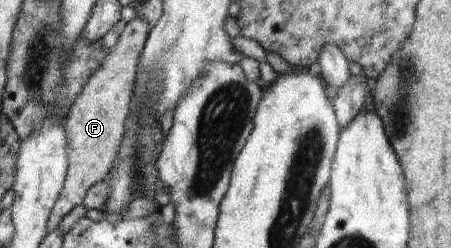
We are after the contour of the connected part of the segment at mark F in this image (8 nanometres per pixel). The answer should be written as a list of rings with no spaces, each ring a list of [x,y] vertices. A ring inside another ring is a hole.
[[[135,17],[125,24],[117,43],[110,49],[108,59],[91,75],[76,103],[66,113],[65,129],[68,132],[68,173],[63,191],[49,215],[47,231],[55,232],[65,215],[83,204],[87,190],[109,173],[119,155],[125,122],[132,106],[139,58],[143,51],[149,23]]]

